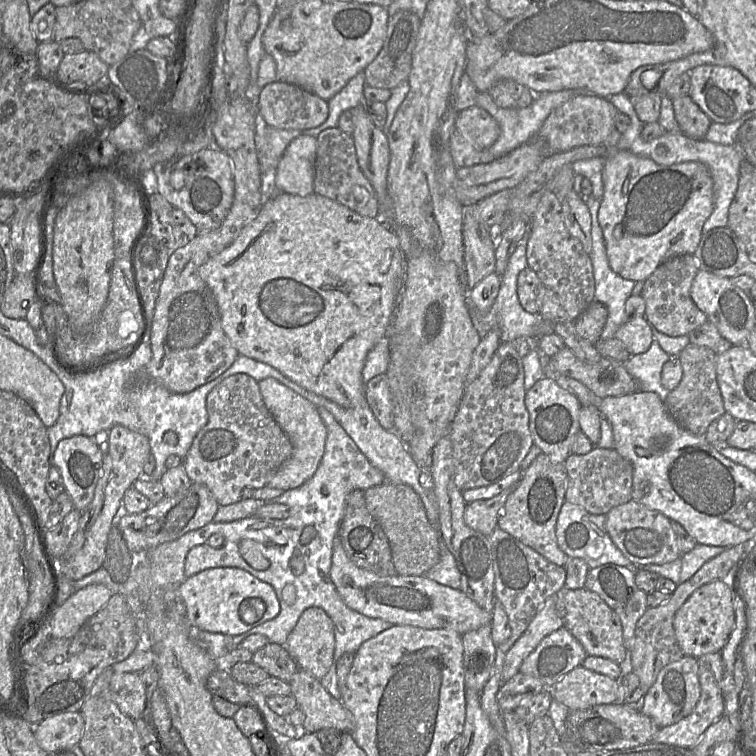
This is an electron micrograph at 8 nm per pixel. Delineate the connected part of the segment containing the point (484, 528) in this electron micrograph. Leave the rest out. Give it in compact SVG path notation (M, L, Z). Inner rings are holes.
M514 487L504 490L499 495L486 500L477 500L467 504L464 521L473 530L489 536L497 527L498 517Z

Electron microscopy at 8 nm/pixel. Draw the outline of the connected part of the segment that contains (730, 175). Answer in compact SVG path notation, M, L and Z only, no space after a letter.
M624 94L613 95L608 99L618 111L625 113L630 118L630 125L621 134L620 141L616 145L615 150L627 150L637 156L650 158L655 163L664 166L690 161L706 165L713 180L714 207L711 215L705 221L702 231L704 234L713 228L726 227L729 207L738 187L740 166L745 159L741 149L737 145L722 145L706 140L695 140L683 133L674 132L666 132L652 140L645 141L641 137L641 131L645 124L637 116L632 99Z

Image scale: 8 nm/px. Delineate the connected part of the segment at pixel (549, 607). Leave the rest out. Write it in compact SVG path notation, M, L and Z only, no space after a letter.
M556 595L548 597L527 629L507 651L502 667L502 682L508 681L520 671L524 659L534 651L541 640L564 626L556 611Z

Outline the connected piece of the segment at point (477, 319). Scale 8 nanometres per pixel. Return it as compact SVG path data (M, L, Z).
M526 239L517 245L510 256L505 272L501 276L501 284L498 295L491 308L486 313L480 313L470 306L470 317L474 328L482 339L491 329L500 330L501 342L511 342L517 337L524 336L531 341L537 342L541 337L554 332L553 323L545 321L539 313L529 313L520 304L517 295L517 276L526 268Z

